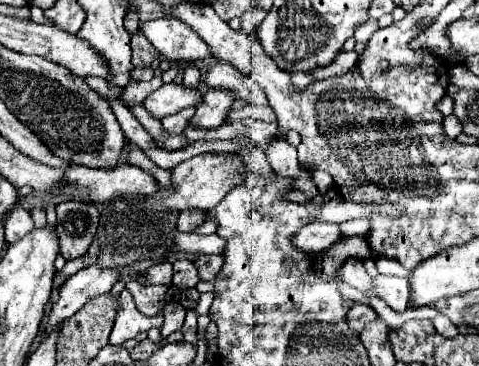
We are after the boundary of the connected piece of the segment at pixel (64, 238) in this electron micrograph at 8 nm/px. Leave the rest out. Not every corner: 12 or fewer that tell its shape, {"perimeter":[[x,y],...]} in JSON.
{"perimeter":[[91,203],[57,205],[61,255],[83,257],[99,225]]}

